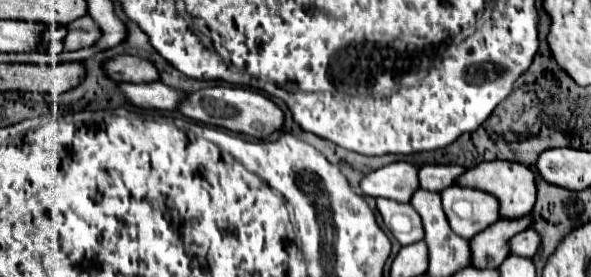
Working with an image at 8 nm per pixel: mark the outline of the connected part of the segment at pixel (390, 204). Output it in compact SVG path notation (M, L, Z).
M377 200L377 210L383 216L385 226L391 230L391 234L399 240L401 246L415 244L423 240L425 230L419 222L419 214L411 204L399 204L395 200Z

